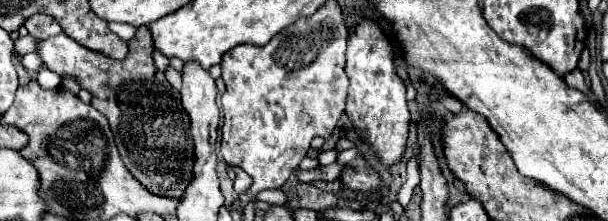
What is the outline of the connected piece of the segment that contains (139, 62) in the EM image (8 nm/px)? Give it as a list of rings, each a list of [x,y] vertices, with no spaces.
[[[148,27],[136,29],[136,35],[128,41],[128,57],[122,61],[90,51],[64,33],[38,41],[38,55],[44,67],[60,77],[74,77],[82,89],[90,91],[92,105],[108,119],[120,157],[132,177],[148,187],[150,193],[180,199],[192,179],[194,145],[190,121],[188,113],[176,107],[180,99],[172,97],[172,87],[164,73],[154,67],[152,51]]]

